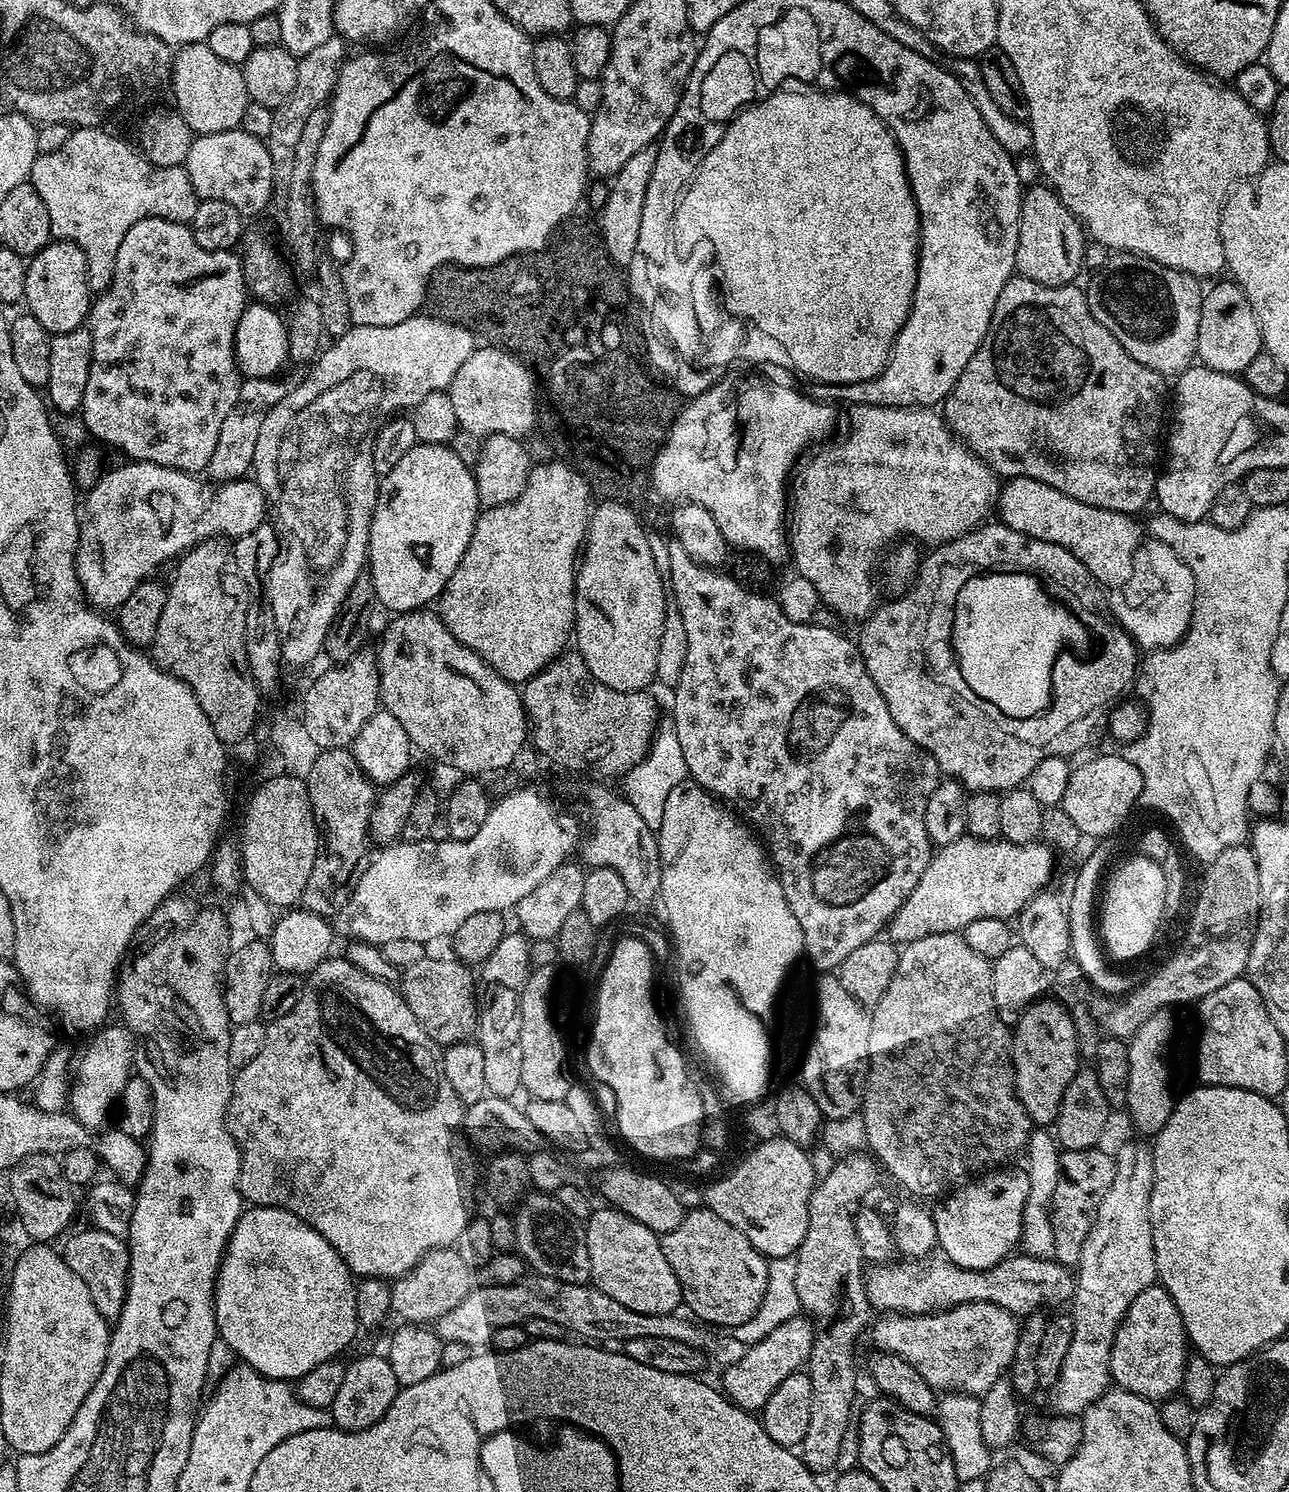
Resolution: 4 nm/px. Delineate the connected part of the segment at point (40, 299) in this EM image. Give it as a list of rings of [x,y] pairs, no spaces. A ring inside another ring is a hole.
[[[53,239],[41,252],[37,252],[35,256],[31,257],[27,261],[27,265],[26,294],[23,298],[23,303],[28,304],[27,311],[34,318],[38,318],[38,322],[42,322],[42,326],[46,326],[49,334],[69,332],[81,327],[87,321],[90,311],[90,293],[86,278],[86,258],[79,246],[71,244],[68,240]]]

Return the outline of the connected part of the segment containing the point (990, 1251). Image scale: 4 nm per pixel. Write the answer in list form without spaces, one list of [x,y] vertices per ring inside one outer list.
[[[1004,1166],[999,1170],[989,1170],[979,1178],[973,1179],[971,1182],[960,1185],[959,1188],[955,1189],[951,1194],[945,1195],[942,1202],[937,1208],[934,1208],[932,1217],[936,1223],[936,1243],[939,1251],[946,1257],[948,1263],[956,1264],[959,1268],[969,1268],[970,1270],[978,1270],[984,1272],[988,1268],[994,1267],[995,1264],[1002,1263],[1003,1260],[1008,1259],[1009,1256],[1013,1255],[1014,1249],[1012,1248],[1021,1243],[1022,1235],[1024,1233],[1024,1207],[1026,1206],[1026,1198],[1030,1198],[1030,1178],[1028,1177],[1027,1171],[1023,1167],[1020,1168],[1008,1168],[1012,1166]]]

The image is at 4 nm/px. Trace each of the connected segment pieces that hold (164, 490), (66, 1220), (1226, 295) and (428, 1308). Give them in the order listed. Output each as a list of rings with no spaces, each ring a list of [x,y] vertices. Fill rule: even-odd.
[[[124,462],[121,468],[116,468],[113,472],[105,471],[100,479],[87,489],[85,498],[82,500],[82,515],[80,517],[80,541],[76,547],[76,573],[80,579],[80,589],[84,591],[84,599],[88,601],[91,607],[97,610],[119,610],[122,602],[126,602],[126,598],[130,598],[130,594],[134,594],[134,590],[143,581],[149,579],[153,575],[152,572],[159,564],[164,564],[167,560],[175,561],[177,558],[190,551],[195,544],[200,544],[204,540],[213,538],[235,538],[237,536],[245,536],[250,534],[250,530],[258,530],[260,524],[265,523],[266,517],[269,515],[268,499],[264,496],[262,489],[256,485],[255,479],[243,478],[240,480],[230,481],[228,483],[217,483],[215,486],[206,485],[200,481],[193,473],[179,472],[176,468],[167,468],[166,466],[158,466],[157,464],[145,464],[143,462]]]
[[[30,1154],[24,1160],[18,1161],[6,1177],[8,1192],[12,1195],[13,1206],[16,1207],[15,1219],[22,1222],[29,1241],[52,1242],[55,1241],[55,1236],[63,1237],[73,1227],[71,1224],[76,1216],[76,1192],[68,1184],[61,1161],[55,1155]]]
[[[1234,282],[1216,284],[1212,289],[1203,293],[1202,314],[1198,318],[1198,342],[1196,343],[1196,356],[1199,363],[1205,368],[1233,374],[1242,374],[1258,358],[1263,349],[1262,334],[1258,318],[1254,318],[1254,310],[1246,298],[1244,291]]]
[[[455,1247],[436,1248],[432,1252],[427,1252],[409,1272],[397,1276],[395,1280],[391,1281],[390,1287],[392,1290],[392,1312],[395,1315],[400,1315],[399,1319],[403,1323],[428,1326],[442,1314],[454,1310],[454,1306],[458,1306],[458,1302],[462,1302],[462,1298],[466,1298],[466,1294],[472,1291],[474,1272],[473,1269],[466,1266],[462,1254],[457,1252]]]

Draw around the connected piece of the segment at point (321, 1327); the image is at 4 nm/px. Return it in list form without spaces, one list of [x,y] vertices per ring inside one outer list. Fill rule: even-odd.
[[[252,1206],[241,1211],[238,1222],[228,1239],[228,1245],[216,1275],[216,1297],[214,1298],[216,1331],[219,1339],[227,1342],[233,1353],[243,1363],[251,1366],[254,1371],[260,1372],[263,1376],[269,1376],[272,1380],[295,1382],[301,1376],[310,1374],[310,1370],[314,1370],[314,1366],[322,1366],[322,1362],[337,1359],[341,1355],[339,1352],[355,1338],[356,1332],[358,1333],[356,1307],[354,1306],[356,1285],[357,1281],[354,1279],[352,1271],[346,1266],[346,1262],[340,1257],[338,1250],[334,1250],[334,1246],[330,1246],[330,1242],[326,1242],[326,1238],[322,1238],[322,1234],[318,1234],[318,1230],[314,1230],[306,1222],[302,1222],[302,1218],[290,1214],[290,1210]]]

